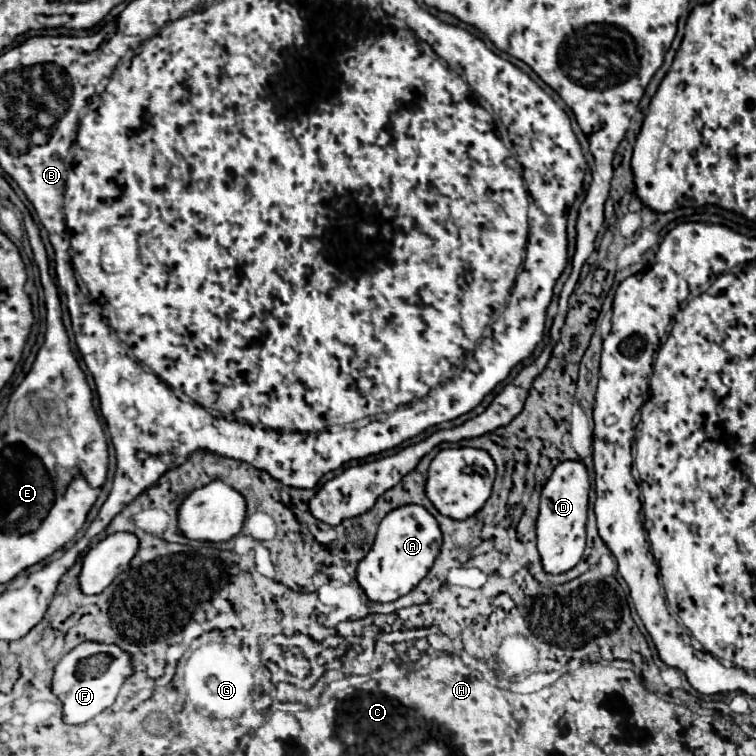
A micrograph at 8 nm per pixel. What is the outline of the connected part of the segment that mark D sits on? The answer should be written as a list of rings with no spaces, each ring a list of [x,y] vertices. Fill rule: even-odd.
[[[581,460],[561,462],[541,492],[541,510],[537,518],[537,548],[545,572],[561,574],[571,570],[585,550],[585,522],[589,500],[589,476]]]

